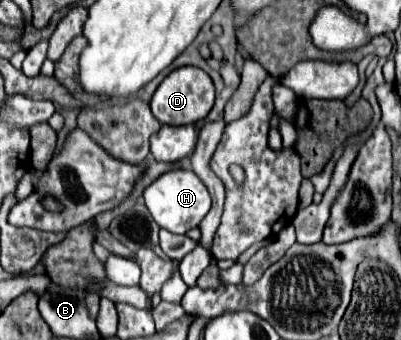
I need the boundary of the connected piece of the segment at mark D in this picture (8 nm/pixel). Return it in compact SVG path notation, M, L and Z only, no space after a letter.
M183 66L173 70L157 88L157 92L151 98L151 110L153 116L161 124L169 126L183 126L183 124L195 124L197 120L203 120L209 110L215 104L215 86L207 72L203 72L197 66Z

